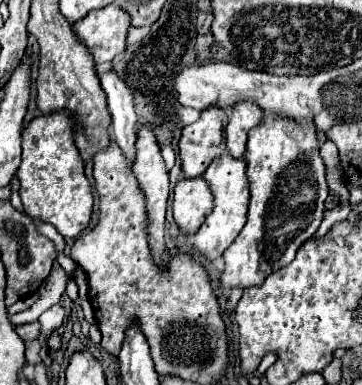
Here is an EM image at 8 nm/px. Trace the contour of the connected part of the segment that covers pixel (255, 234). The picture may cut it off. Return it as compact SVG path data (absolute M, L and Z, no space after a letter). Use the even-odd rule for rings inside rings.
M268 115L264 123L250 131L246 147L246 175L250 183L248 221L228 251L224 251L224 271L220 287L256 287L264 279L288 265L300 245L308 241L324 217L328 183L324 161L318 151L316 131L302 129L290 119Z

